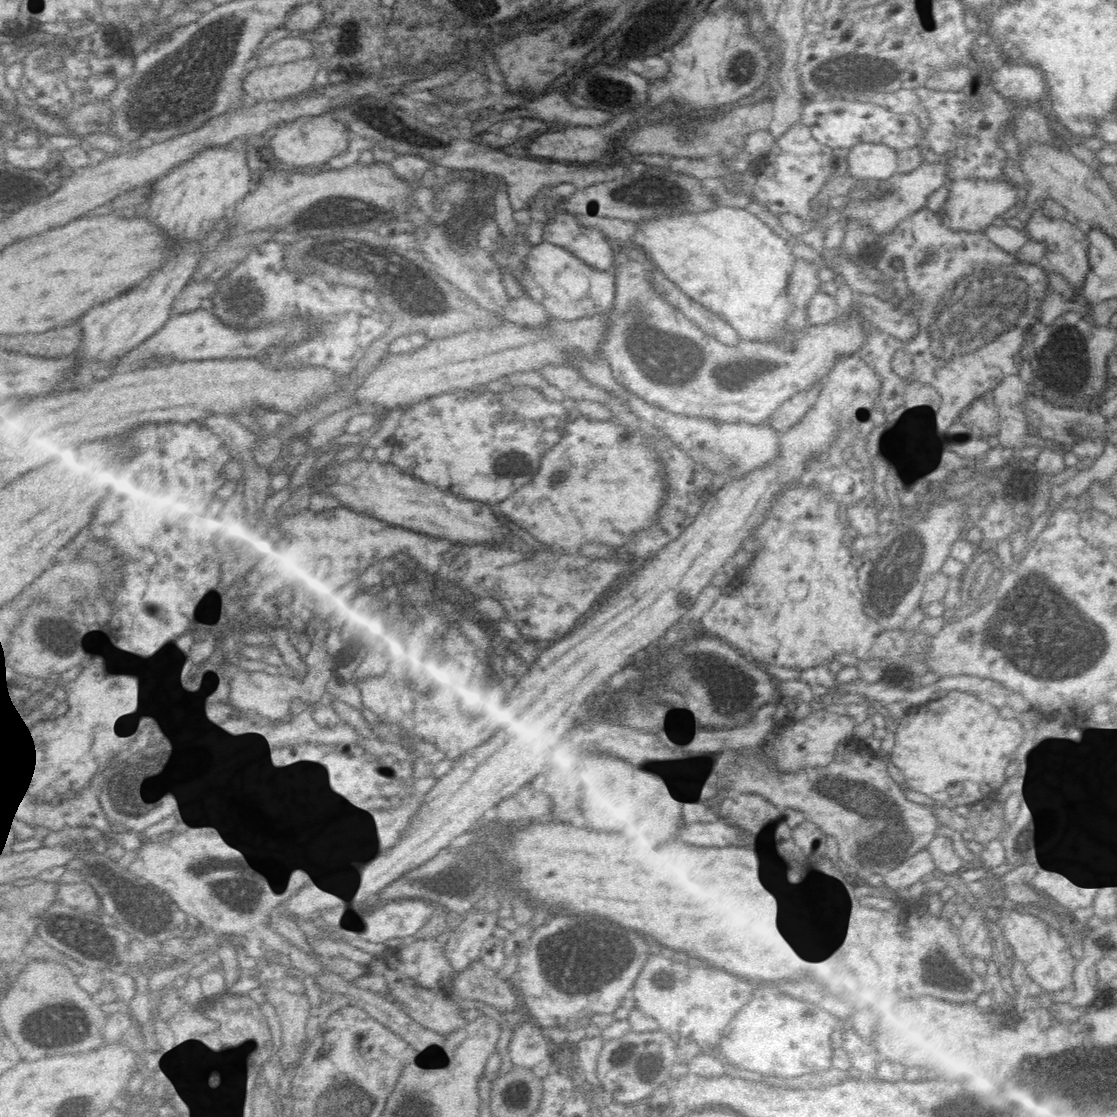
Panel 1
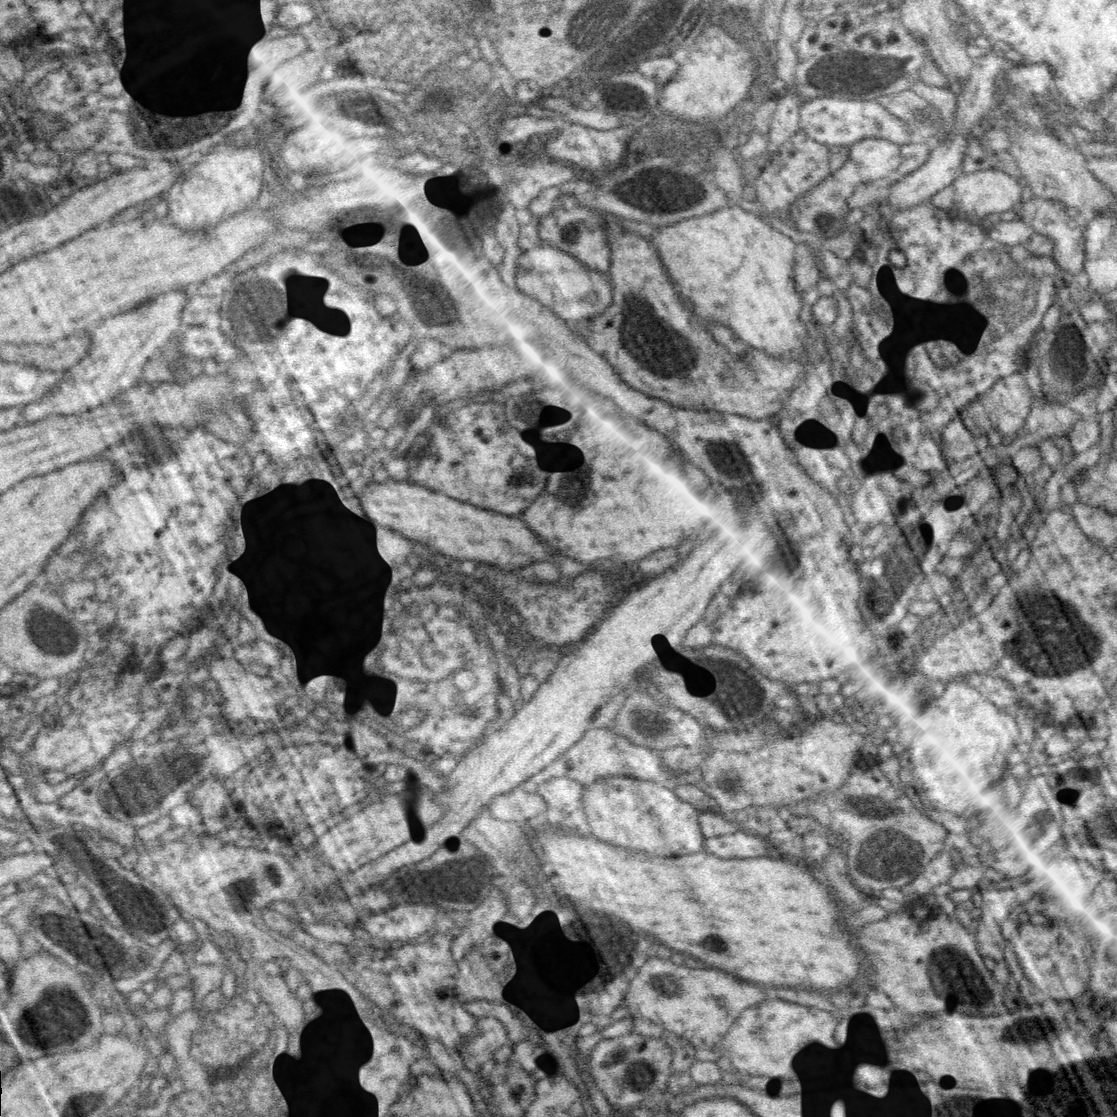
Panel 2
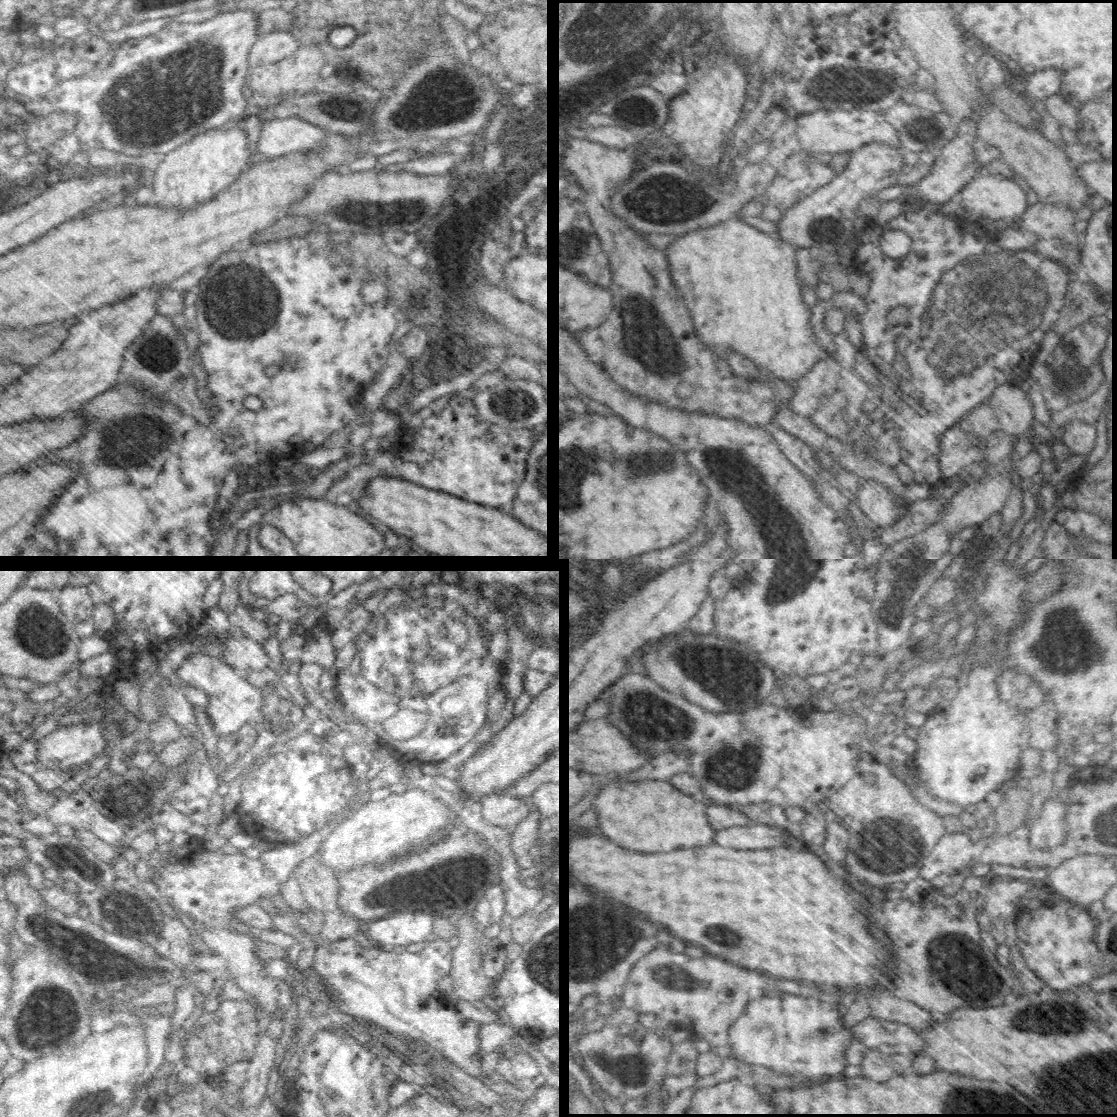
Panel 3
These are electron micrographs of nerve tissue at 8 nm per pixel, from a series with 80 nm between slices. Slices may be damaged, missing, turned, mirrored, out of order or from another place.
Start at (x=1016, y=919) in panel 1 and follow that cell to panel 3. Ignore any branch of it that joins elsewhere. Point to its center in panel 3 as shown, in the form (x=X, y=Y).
(x=1060, y=944)

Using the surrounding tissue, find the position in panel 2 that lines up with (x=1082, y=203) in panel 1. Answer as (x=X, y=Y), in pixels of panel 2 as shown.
(x=1083, y=201)

